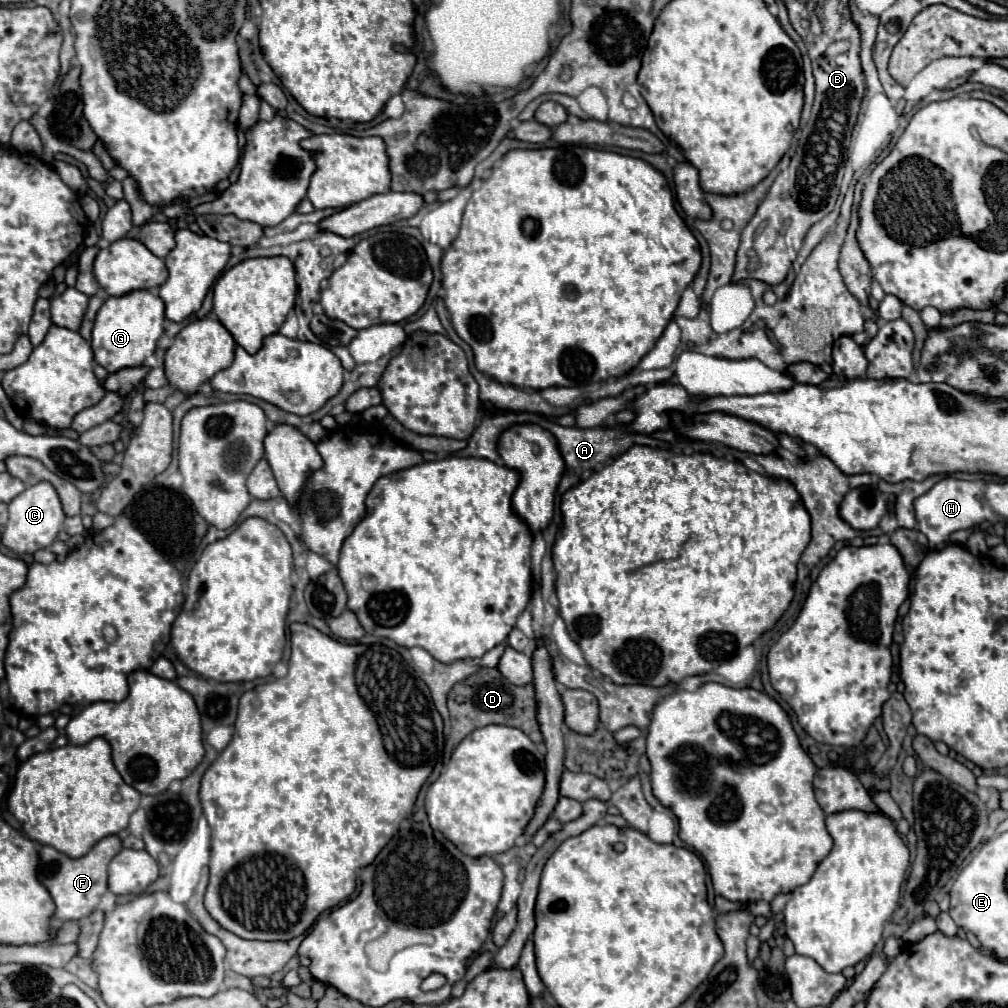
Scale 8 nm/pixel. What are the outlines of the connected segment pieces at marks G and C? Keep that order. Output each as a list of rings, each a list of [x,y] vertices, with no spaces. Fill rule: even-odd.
[[[132,290],[124,296],[110,296],[94,320],[92,350],[98,364],[108,372],[116,372],[126,366],[140,366],[154,354],[156,342],[164,334],[164,302],[152,290]]]
[[[46,480],[34,486],[28,486],[22,494],[18,494],[8,504],[8,510],[10,510],[10,518],[2,534],[2,544],[16,554],[34,554],[40,548],[48,548],[56,540],[62,528],[62,522],[66,518],[62,512],[62,504],[60,504],[56,488]]]

